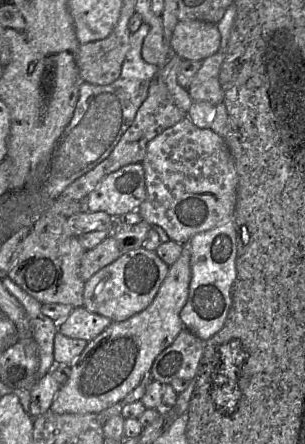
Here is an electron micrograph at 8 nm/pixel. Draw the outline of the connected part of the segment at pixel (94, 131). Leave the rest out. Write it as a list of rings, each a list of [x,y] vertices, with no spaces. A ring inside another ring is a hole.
[[[143,22],[135,33],[130,33],[129,50],[116,81],[109,85],[84,82],[80,86],[73,117],[45,163],[45,172],[39,183],[43,195],[49,199],[56,199],[75,180],[107,158],[132,124],[137,111],[148,96],[152,80],[159,72],[158,66],[146,63],[141,55],[142,45],[149,30],[149,25]]]

